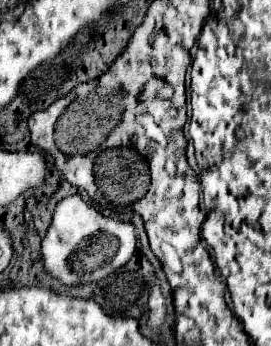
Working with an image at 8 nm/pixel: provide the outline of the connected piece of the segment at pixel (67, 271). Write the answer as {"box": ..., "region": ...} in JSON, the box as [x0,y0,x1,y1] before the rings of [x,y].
{"box":[42,195,136,287],"region":[[[80,195],[62,199],[52,215],[52,223],[42,239],[42,265],[50,279],[66,287],[100,281],[126,265],[136,249],[136,235],[132,223],[122,223],[100,215],[100,211],[86,203]]]}

